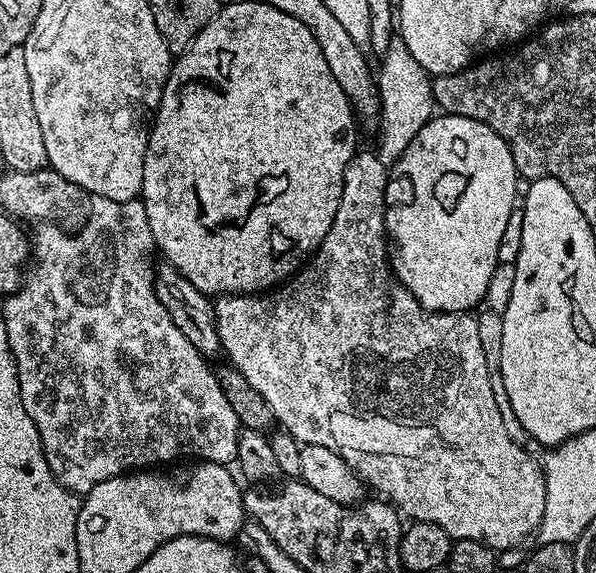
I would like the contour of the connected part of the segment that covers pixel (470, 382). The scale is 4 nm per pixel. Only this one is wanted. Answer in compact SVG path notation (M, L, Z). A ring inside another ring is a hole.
M360 149L349 160L345 168L345 180L341 192L341 204L337 204L337 216L321 240L319 249L309 261L292 277L270 292L258 296L229 294L214 303L215 323L219 333L219 345L226 354L226 361L249 380L257 392L269 404L271 417L299 444L320 446L337 452L348 466L363 479L368 487L380 490L384 499L390 500L408 519L416 522L432 522L440 525L453 540L468 538L484 542L498 552L522 547L527 537L534 535L545 516L545 480L538 461L526 454L524 447L512 440L501 420L501 408L493 397L493 384L489 384L489 364L485 364L485 352L481 349L481 336L477 332L478 317L474 313L436 314L426 310L415 297L405 289L399 279L391 273L387 256L387 239L383 225L383 201L387 191L388 167L381 164L378 153Z

